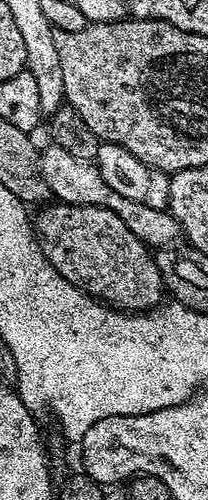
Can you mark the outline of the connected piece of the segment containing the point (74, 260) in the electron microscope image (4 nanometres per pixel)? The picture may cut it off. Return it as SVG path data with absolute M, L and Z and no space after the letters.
M60 201L50 205L43 205L38 218L36 214L33 219L34 237L52 268L64 280L115 310L145 312L163 301L162 277L151 247L144 245L116 212L99 206L70 206Z

